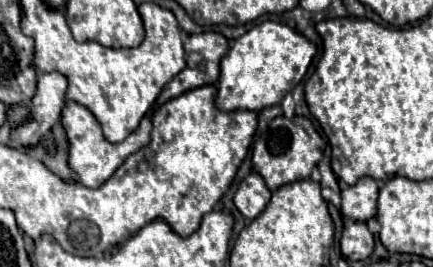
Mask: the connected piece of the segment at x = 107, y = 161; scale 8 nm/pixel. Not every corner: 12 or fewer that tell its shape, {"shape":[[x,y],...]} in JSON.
{"shape":[[84,105],[62,111],[70,167],[98,189],[128,155],[150,143],[152,115],[122,143],[102,137]]}

